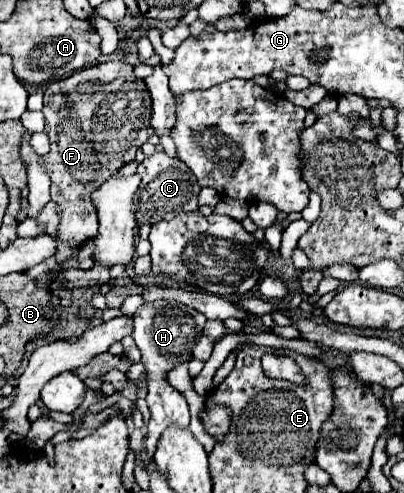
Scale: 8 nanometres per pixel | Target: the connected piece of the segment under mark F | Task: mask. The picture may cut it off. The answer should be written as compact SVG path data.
M109 60L85 68L61 82L49 84L45 88L43 114L45 114L45 132L51 140L51 152L41 160L51 178L51 200L57 204L59 212L59 226L55 238L69 248L79 248L83 242L97 236L99 222L89 198L91 190L97 184L101 184L115 168L131 162L141 144L149 140L147 126L151 118L151 96L145 82L133 76L131 64L121 60Z

